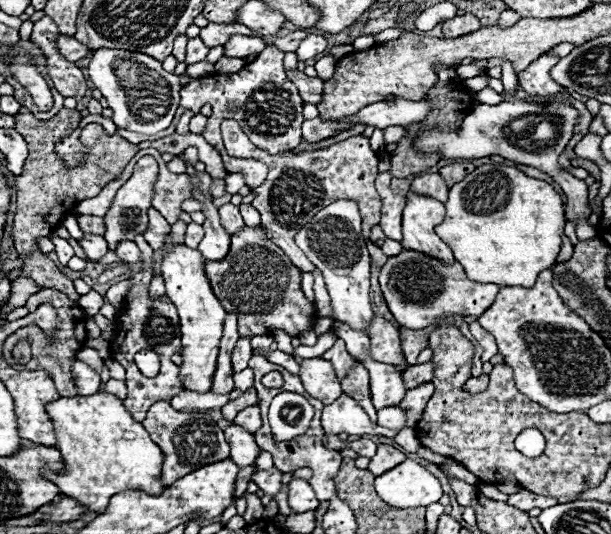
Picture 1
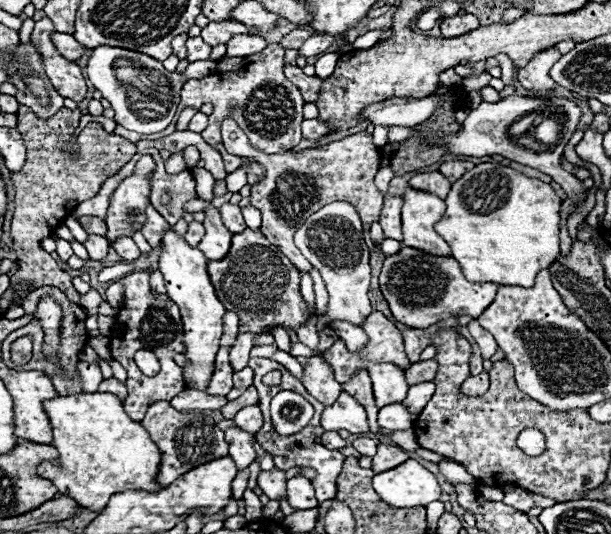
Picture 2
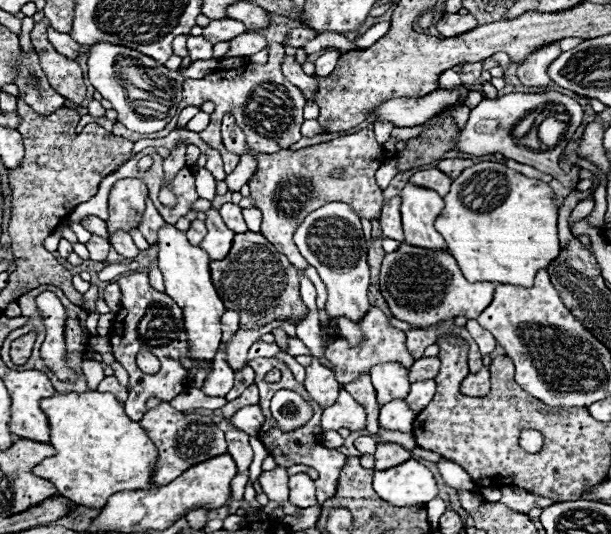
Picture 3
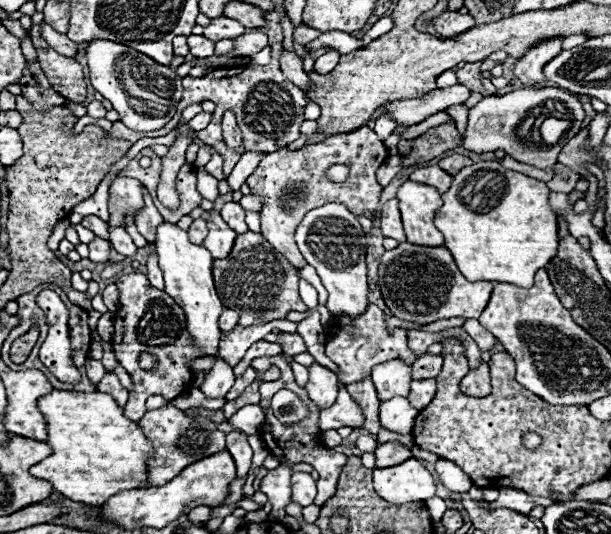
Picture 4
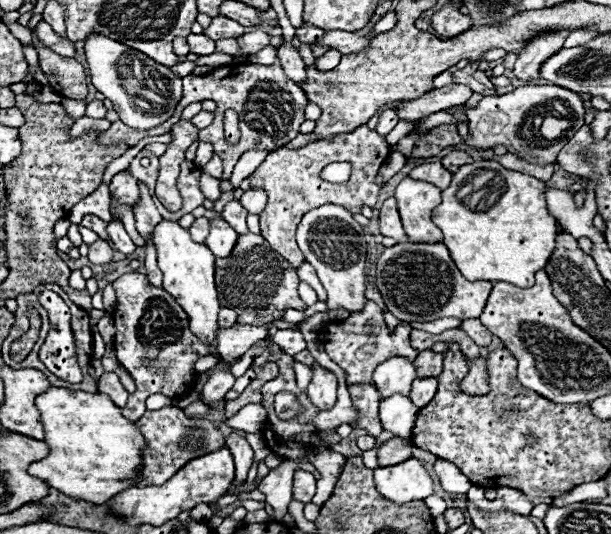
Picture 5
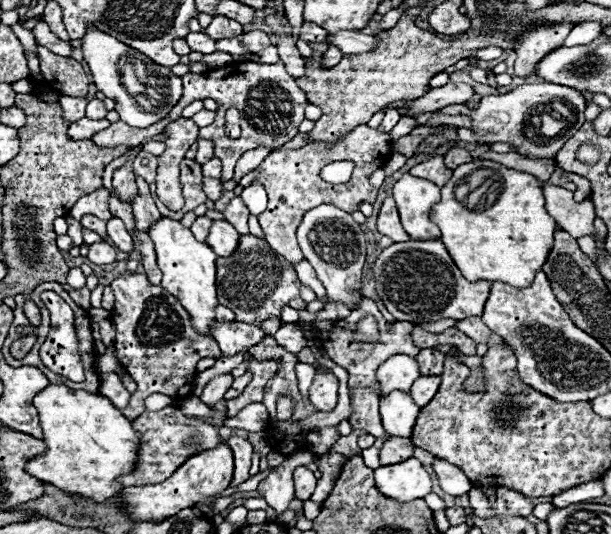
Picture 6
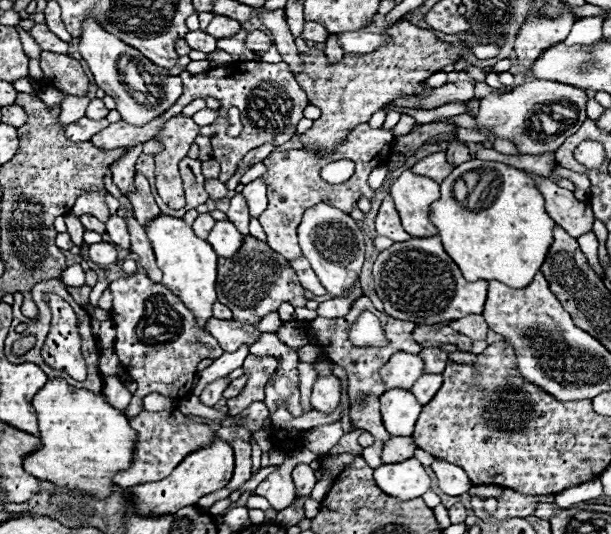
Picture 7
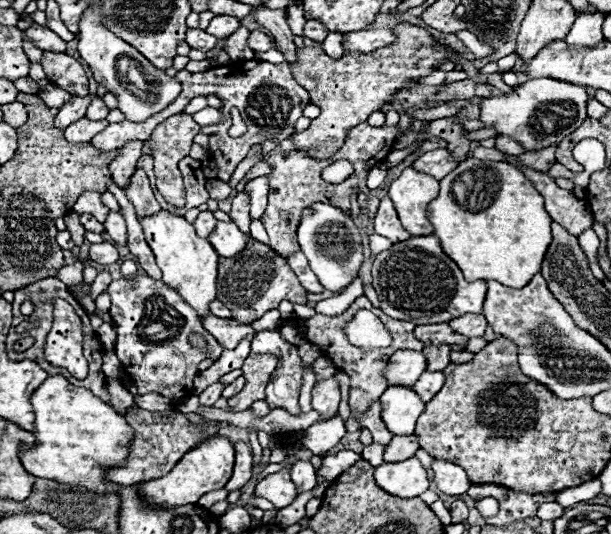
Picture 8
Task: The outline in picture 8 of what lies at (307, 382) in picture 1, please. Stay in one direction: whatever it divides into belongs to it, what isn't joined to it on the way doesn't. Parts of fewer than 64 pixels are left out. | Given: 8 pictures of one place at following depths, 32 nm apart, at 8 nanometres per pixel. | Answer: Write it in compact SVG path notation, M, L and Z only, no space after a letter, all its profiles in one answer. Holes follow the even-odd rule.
M322 378L312 388L312 408L318 410L324 418L330 418L338 412L340 404L340 386L336 378Z

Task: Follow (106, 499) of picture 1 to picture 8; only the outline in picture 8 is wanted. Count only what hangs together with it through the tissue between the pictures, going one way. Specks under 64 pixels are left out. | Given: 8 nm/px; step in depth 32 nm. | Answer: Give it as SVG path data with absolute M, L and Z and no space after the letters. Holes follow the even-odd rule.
M48 376L30 398L36 414L36 446L22 450L22 464L36 478L50 478L58 484L86 486L90 492L108 492L106 472L128 460L128 446L134 430L124 416L102 402L86 388L68 384L64 376Z

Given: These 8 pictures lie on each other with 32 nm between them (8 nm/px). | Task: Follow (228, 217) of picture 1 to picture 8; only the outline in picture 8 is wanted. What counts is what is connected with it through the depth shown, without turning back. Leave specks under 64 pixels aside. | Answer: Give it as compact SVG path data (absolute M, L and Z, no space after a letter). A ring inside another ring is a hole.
M238 192L234 198L232 198L232 210L230 210L230 218L232 222L242 230L242 232L248 232L248 226L250 226L250 202L248 202L248 196L244 192Z

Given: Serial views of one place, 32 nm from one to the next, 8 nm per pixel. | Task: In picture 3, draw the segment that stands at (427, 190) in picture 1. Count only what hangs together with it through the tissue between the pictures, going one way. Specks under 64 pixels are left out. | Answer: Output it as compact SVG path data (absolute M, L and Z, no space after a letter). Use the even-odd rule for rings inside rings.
M438 168L432 170L420 170L410 178L412 184L418 184L420 188L434 188L434 192L438 192L442 198L446 196L446 192L450 190L450 178L446 174L442 174Z

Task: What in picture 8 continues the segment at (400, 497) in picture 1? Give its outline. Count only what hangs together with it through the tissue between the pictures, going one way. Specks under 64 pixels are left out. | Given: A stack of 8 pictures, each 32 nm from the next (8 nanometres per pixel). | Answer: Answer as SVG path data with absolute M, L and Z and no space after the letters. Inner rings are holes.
M408 458L404 462L380 464L374 470L376 484L398 498L416 498L428 490L430 480L418 458Z

